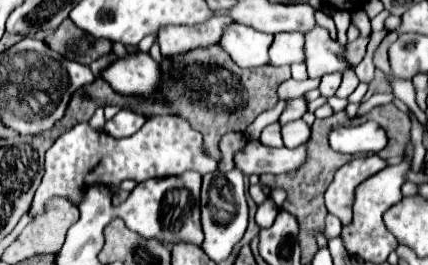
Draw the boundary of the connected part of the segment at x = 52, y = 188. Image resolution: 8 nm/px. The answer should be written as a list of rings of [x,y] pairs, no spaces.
[[[175,115],[149,117],[147,123],[129,139],[115,139],[105,131],[93,129],[87,121],[75,125],[57,143],[47,151],[45,175],[35,193],[33,207],[29,217],[35,219],[45,213],[45,207],[51,199],[63,197],[73,205],[81,205],[85,191],[95,185],[103,185],[111,191],[113,197],[119,197],[119,187],[125,179],[135,177],[145,181],[151,177],[171,177],[185,171],[197,171],[201,175],[217,171],[219,161],[213,159],[203,143],[203,135],[195,131],[185,119]]]

